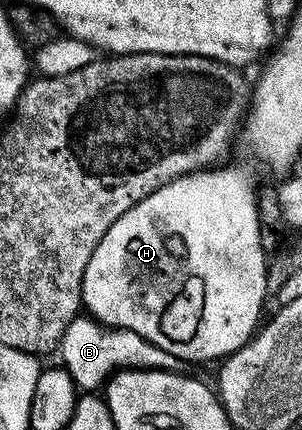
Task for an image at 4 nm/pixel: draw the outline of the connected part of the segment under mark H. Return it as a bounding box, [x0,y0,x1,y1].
[81,168,267,363]

